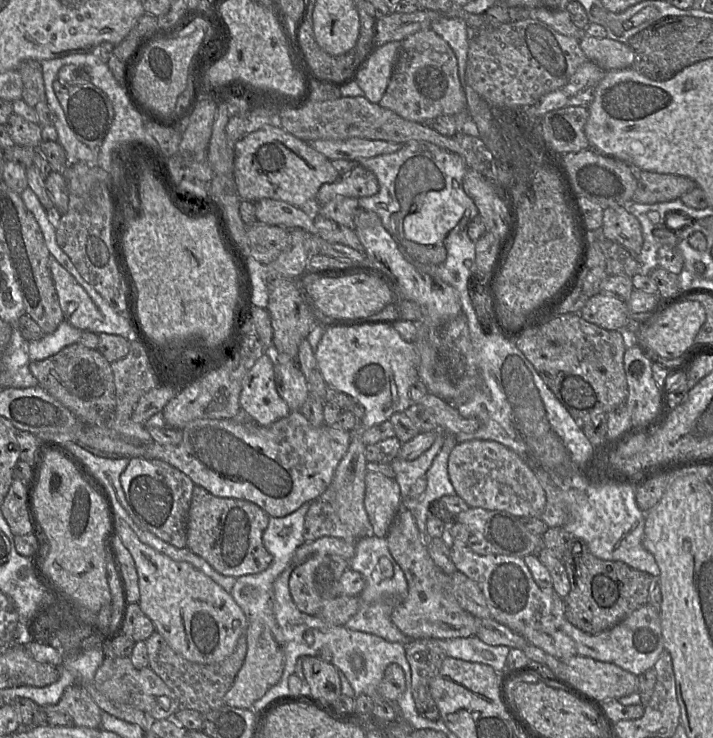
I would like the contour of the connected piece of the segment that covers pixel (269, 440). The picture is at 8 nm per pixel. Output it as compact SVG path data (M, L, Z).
M291 411L288 416L265 427L259 426L256 423L253 423L253 425L242 425L233 419L197 419L184 426L181 429L181 432L182 440L178 445L160 445L156 442L146 444L145 457L143 458L164 461L181 471L183 474L188 476L195 485L203 487L212 495L221 498L233 498L251 502L255 505L258 505L270 517L273 518L285 517L296 511L305 502L312 502L313 500L318 499L320 495L330 486L335 474L335 470L347 453L352 439L351 432L338 427L329 425L324 425L321 427L313 426L310 421L301 413L301 411Z

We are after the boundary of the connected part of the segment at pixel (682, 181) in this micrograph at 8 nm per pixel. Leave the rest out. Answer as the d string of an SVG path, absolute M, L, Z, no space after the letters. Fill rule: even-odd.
M629 165L637 180L637 188L631 201L641 204L668 202L680 198L693 189L696 183L685 176L661 174Z

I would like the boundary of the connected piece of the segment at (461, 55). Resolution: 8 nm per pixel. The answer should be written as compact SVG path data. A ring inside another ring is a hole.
M440 17L431 24L431 29L451 47L458 62L461 86L467 86L465 69L469 49L468 26L460 18Z

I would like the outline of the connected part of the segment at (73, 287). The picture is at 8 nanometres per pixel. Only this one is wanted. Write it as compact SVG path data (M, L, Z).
M51 254L48 264L64 320L82 331L100 324L103 315L84 288Z

